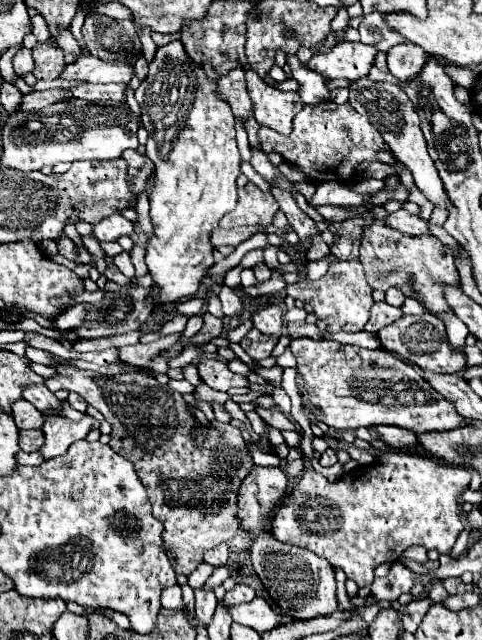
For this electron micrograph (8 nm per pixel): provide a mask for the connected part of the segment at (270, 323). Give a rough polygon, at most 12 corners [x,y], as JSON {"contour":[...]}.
{"contour":[[267,305],[253,313],[255,327],[273,339],[283,335],[283,311]]}

